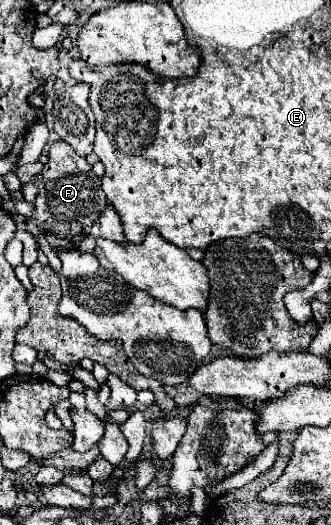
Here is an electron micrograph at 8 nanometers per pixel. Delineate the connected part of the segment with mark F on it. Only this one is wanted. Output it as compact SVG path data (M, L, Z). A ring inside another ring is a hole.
M65 140L53 142L47 156L49 162L43 166L43 170L21 186L23 200L35 206L33 214L25 218L25 232L33 234L35 240L39 234L43 234L55 252L77 250L79 242L89 236L93 222L107 208L107 198L99 186L101 180L91 172L91 166L85 162L85 158L77 156Z

